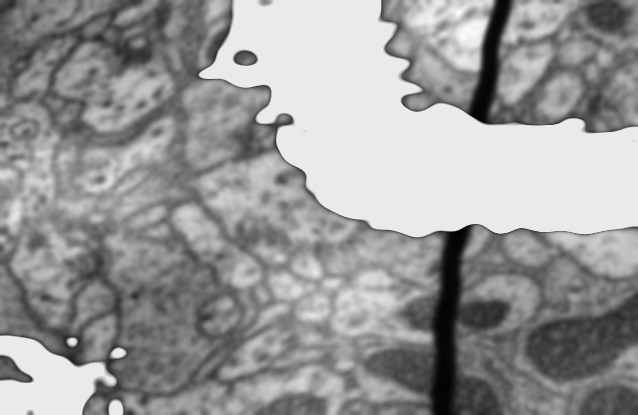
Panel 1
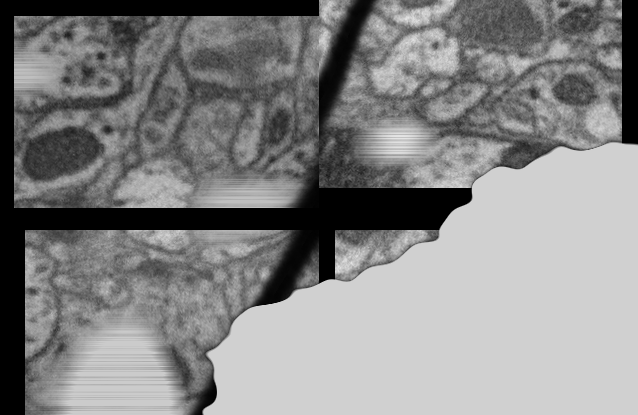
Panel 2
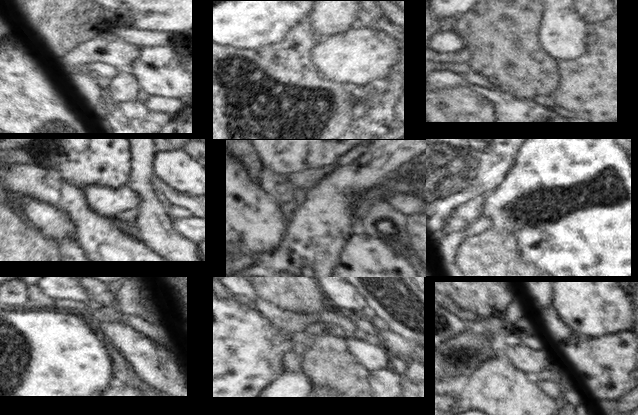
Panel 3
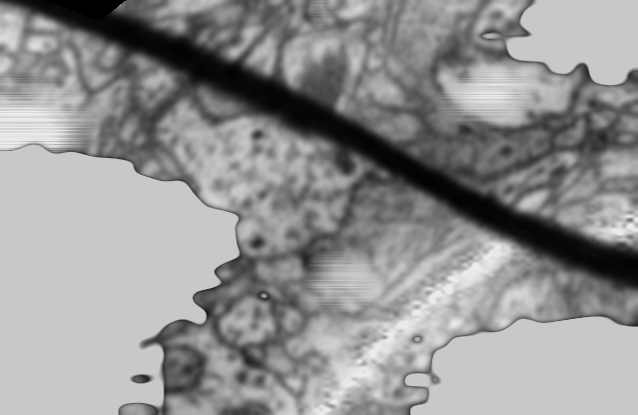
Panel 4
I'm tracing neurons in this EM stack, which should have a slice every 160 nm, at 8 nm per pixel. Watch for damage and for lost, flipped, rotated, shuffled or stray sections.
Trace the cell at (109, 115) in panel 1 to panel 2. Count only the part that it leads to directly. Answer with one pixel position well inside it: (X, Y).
(85, 56)

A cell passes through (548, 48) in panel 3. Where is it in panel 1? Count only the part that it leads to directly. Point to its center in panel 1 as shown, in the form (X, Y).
(100, 338)

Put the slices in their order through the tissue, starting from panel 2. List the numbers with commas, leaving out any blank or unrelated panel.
2, 1, 4, 3

